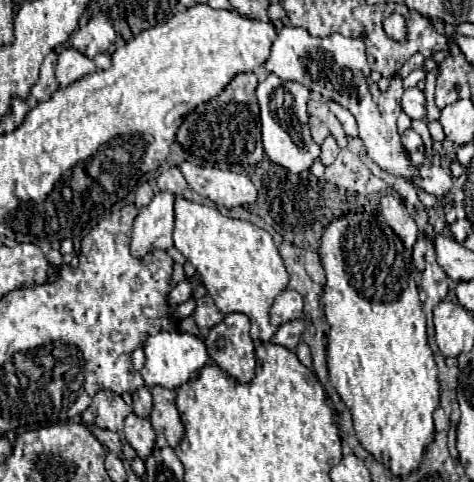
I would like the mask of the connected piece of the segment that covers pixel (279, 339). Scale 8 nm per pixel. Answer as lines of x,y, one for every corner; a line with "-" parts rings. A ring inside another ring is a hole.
301,319
289,321
289,323
281,325
281,327
275,331
275,335
271,337
271,341
273,341
273,343
279,343
279,345
285,345
287,349
295,351
295,347
297,347
299,341
301,341
303,329
305,329
305,325
303,325

